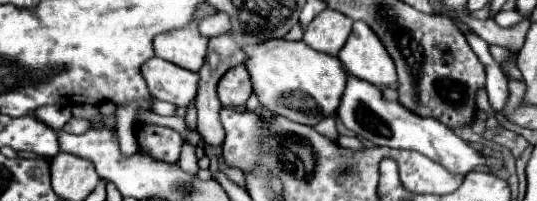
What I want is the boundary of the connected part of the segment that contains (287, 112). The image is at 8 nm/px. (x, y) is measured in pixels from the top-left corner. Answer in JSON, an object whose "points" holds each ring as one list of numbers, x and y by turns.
{"points":[[269,38,259,44,247,44,247,46,243,46,243,52,247,54,243,64,251,76,253,94,257,96,261,106,271,110,273,114,291,118,291,120,295,120,299,124,307,124,307,126,315,126,317,122,321,122,321,116,335,114,335,106,339,106,339,94,343,94,343,82,345,82,343,64,339,58,317,52,303,40,291,42,285,38]]}

